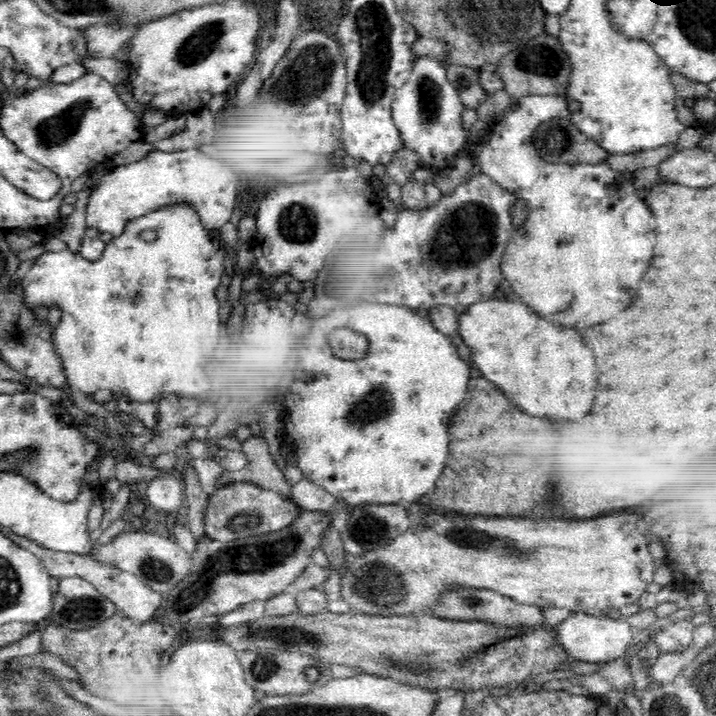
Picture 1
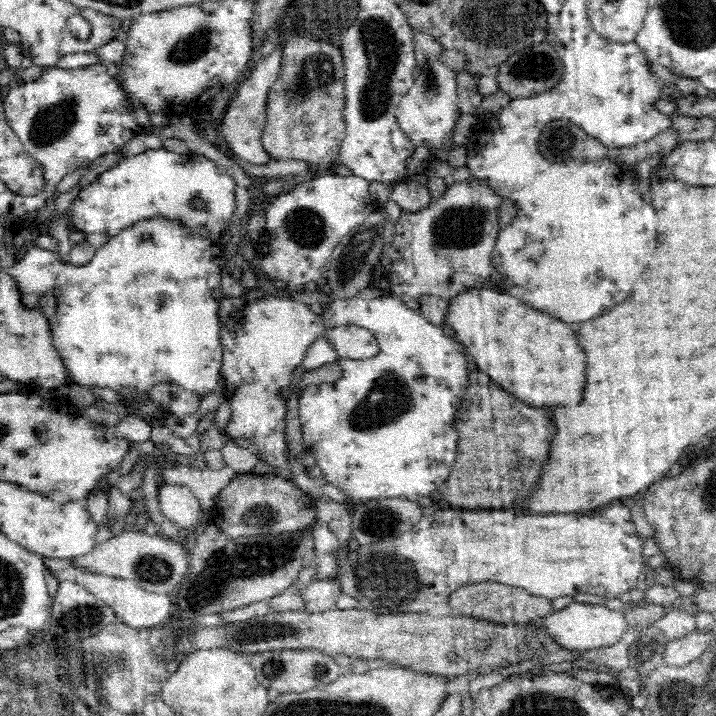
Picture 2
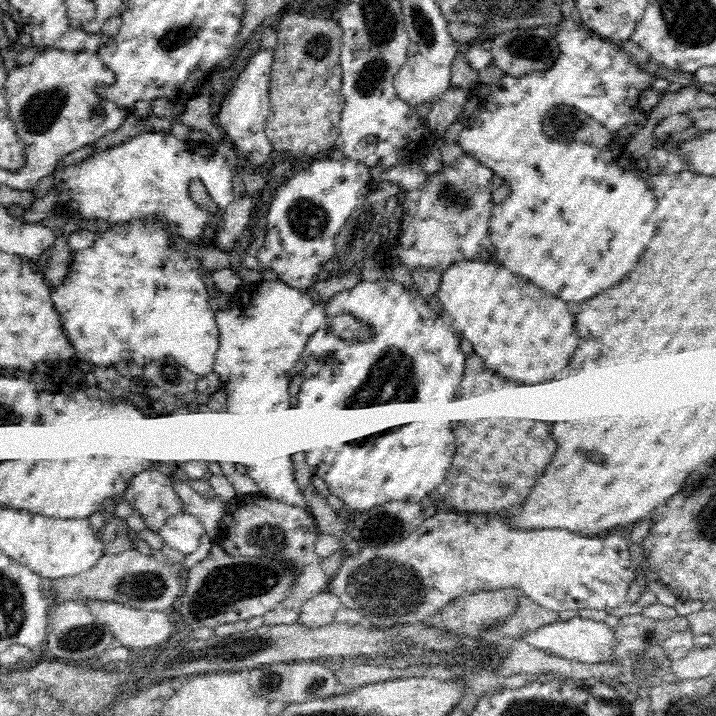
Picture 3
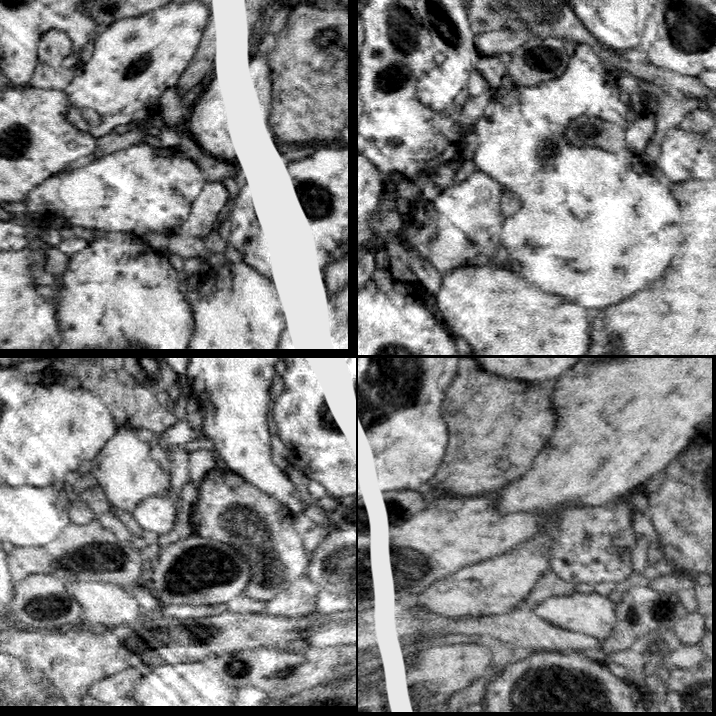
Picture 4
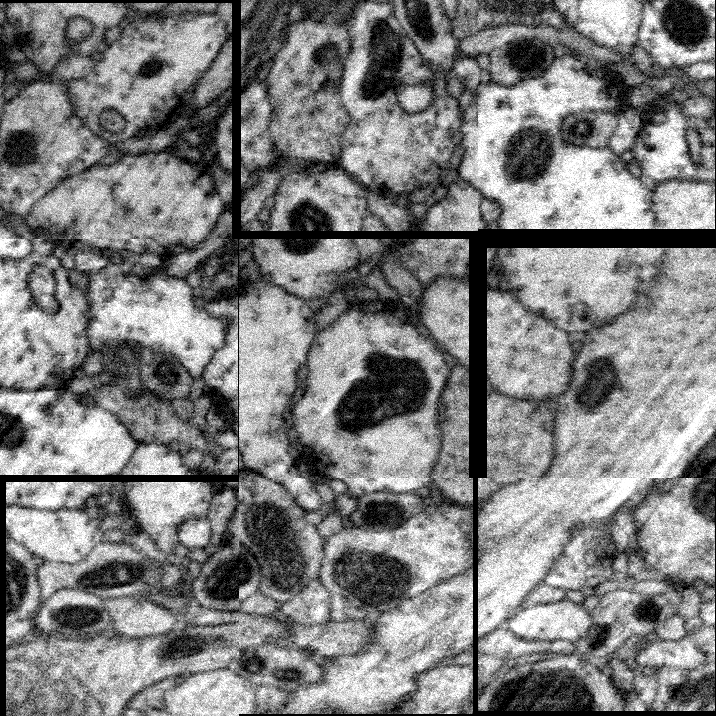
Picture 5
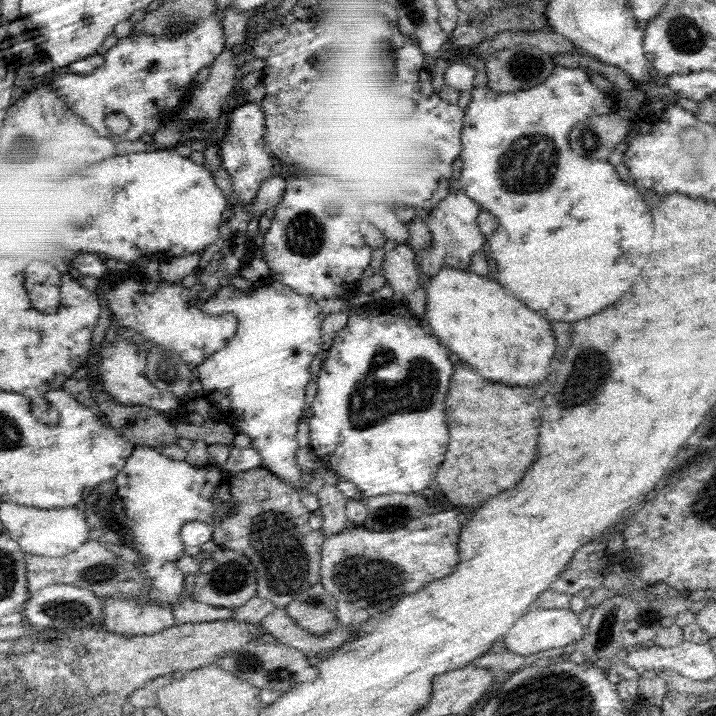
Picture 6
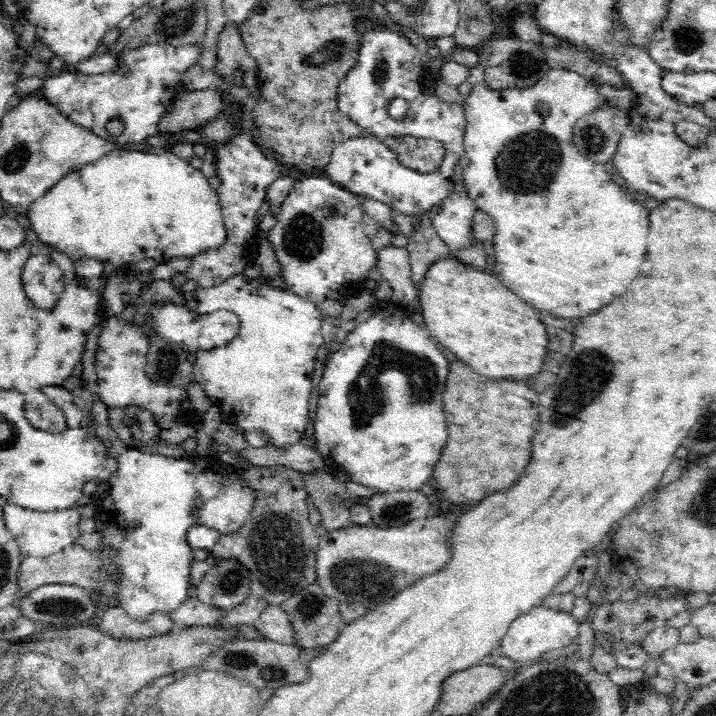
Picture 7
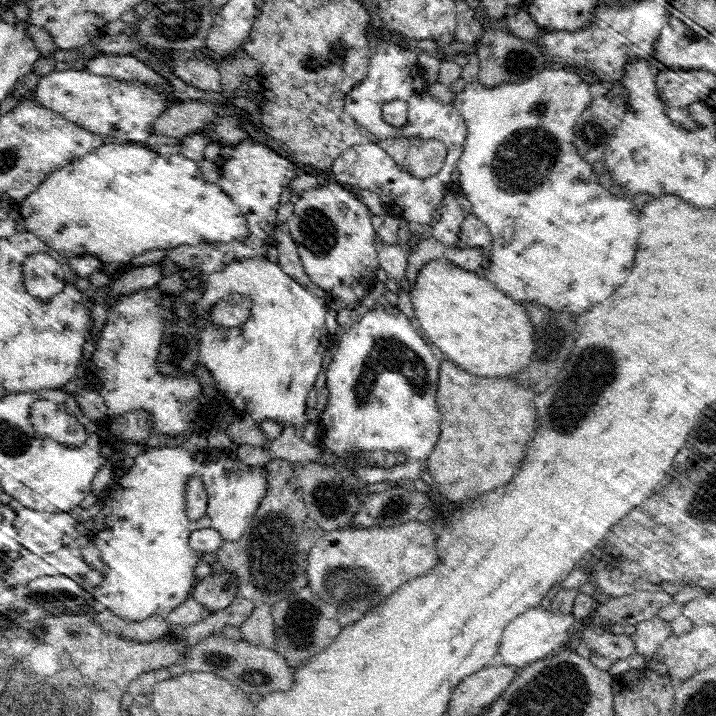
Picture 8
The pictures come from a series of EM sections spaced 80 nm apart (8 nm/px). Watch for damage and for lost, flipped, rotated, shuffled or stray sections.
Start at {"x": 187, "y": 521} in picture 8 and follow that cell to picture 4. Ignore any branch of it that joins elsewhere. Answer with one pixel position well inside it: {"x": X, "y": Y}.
{"x": 125, "y": 470}

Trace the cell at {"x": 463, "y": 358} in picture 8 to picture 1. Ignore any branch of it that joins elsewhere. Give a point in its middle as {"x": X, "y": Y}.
{"x": 545, "y": 367}

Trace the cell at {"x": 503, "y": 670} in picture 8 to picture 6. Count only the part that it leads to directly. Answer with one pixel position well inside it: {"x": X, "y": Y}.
{"x": 454, "y": 693}

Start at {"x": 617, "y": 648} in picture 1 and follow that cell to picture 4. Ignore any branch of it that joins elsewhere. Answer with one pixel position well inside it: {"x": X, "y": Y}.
{"x": 596, "y": 616}

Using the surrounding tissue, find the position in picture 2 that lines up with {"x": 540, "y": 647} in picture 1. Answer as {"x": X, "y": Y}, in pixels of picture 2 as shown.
{"x": 542, "y": 636}

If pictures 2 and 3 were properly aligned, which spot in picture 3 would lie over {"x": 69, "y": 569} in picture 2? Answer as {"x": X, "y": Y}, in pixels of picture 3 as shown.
{"x": 71, "y": 589}

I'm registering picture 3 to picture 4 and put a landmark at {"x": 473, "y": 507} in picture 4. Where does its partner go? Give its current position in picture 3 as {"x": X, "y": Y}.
{"x": 470, "y": 525}

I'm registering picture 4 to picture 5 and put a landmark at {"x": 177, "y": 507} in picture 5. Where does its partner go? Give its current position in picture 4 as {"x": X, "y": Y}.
{"x": 142, "y": 494}

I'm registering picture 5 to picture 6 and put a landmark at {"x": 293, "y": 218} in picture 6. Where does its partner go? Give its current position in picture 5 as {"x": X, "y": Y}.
{"x": 295, "y": 210}

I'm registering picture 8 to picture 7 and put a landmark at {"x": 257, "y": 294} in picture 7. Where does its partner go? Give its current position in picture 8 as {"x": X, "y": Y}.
{"x": 273, "y": 280}

